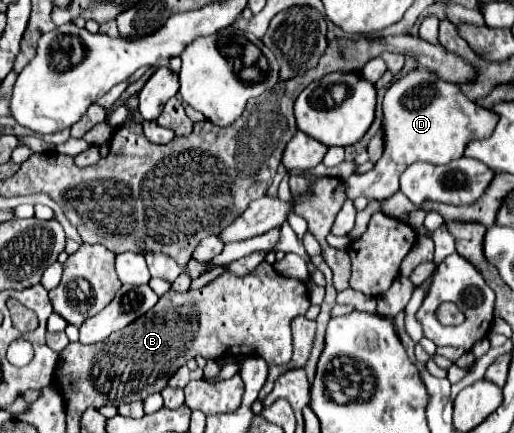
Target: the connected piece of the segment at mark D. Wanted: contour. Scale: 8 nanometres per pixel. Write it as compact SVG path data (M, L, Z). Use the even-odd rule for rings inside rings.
M413 68L391 84L383 98L383 156L379 164L363 174L347 178L347 194L351 200L365 196L369 200L385 200L399 190L401 172L413 162L429 162L435 166L449 164L463 156L465 146L475 138L491 136L497 118L491 110L477 106L461 92L459 84L441 80L435 72Z

